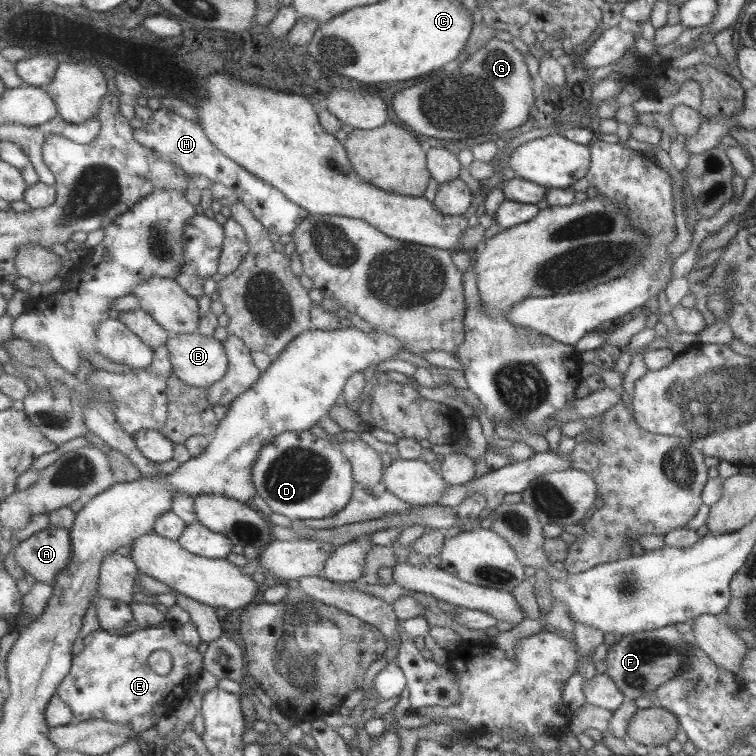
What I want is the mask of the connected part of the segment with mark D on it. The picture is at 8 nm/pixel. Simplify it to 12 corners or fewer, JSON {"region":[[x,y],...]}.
{"region":[[287,431],[254,464],[259,498],[289,519],[337,515],[357,484],[342,449]]}

